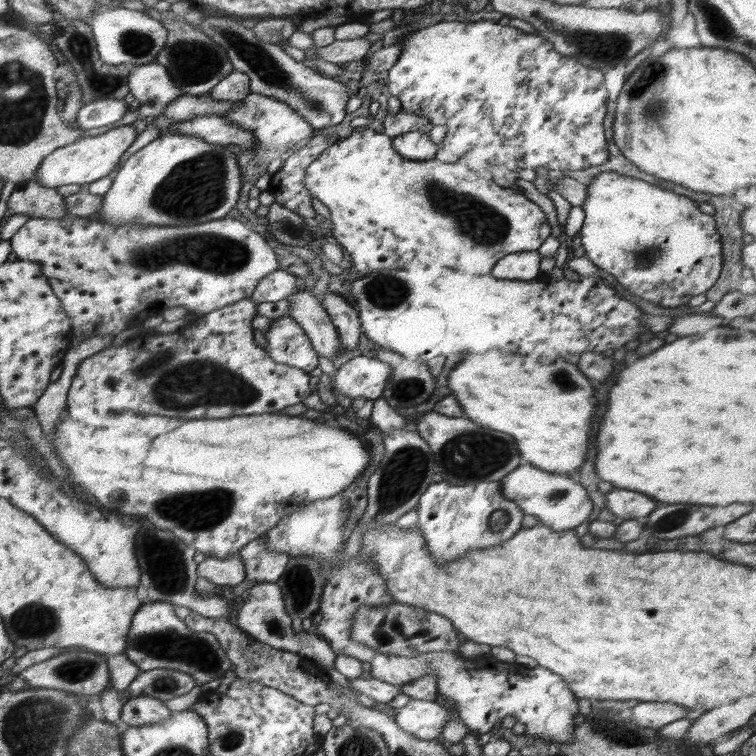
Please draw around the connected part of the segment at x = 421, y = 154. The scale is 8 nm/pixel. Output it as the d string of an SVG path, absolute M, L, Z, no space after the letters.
M414 131L395 136L388 141L394 150L410 160L430 160L438 152L437 144L430 140L428 133Z

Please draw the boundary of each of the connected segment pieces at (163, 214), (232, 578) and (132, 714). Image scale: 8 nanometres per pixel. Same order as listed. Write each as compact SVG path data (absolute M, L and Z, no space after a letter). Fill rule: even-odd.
M162 133L138 152L130 155L113 174L110 189L102 196L98 213L100 221L110 225L138 223L140 226L194 226L224 218L238 200L242 188L242 171L238 157L230 149L218 143L204 141L198 135L186 133Z
M240 552L226 558L204 556L196 563L197 575L215 585L232 588L244 582L244 561Z
M150 695L130 697L120 711L122 727L137 727L158 723L170 717L172 711L161 700Z

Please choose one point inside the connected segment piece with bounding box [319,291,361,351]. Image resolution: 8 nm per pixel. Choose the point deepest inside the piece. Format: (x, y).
(345, 318)

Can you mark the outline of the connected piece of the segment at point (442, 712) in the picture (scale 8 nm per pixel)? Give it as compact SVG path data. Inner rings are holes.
M410 699L410 702L398 709L394 720L398 727L422 740L432 740L440 736L442 728L448 724L454 708L451 703L438 703L436 700Z

